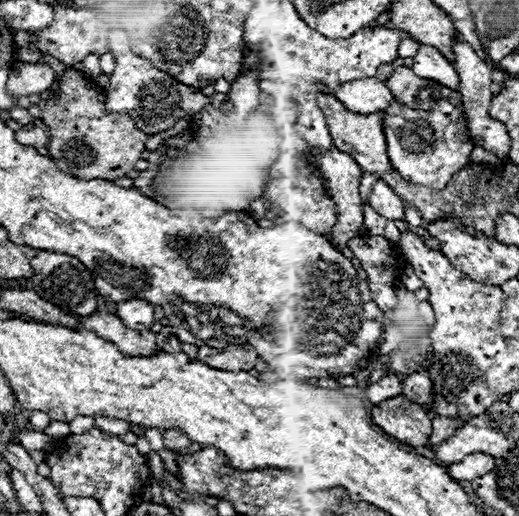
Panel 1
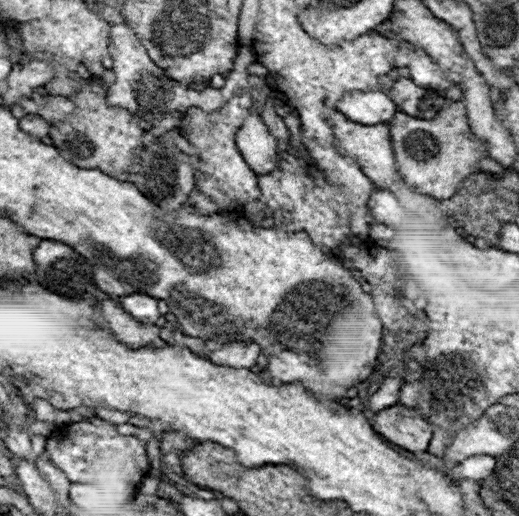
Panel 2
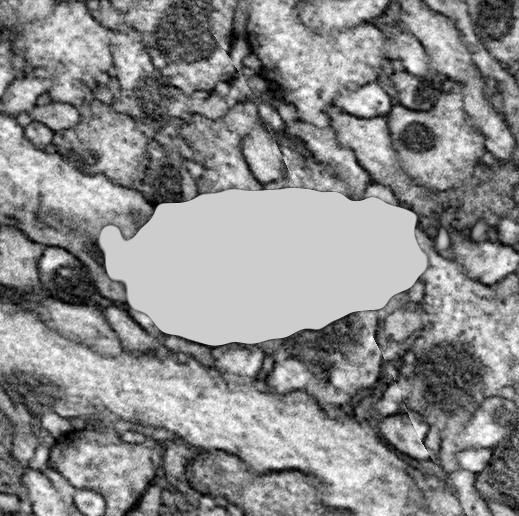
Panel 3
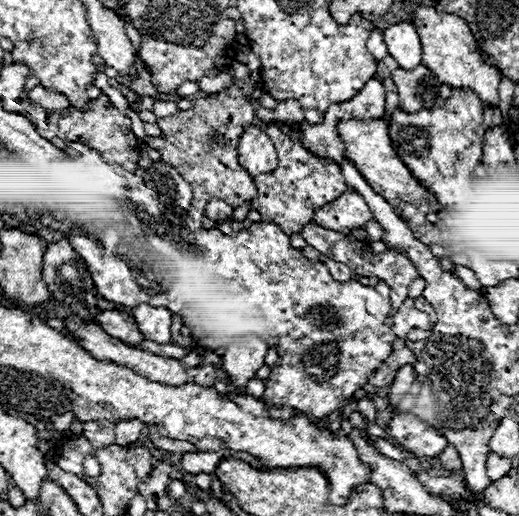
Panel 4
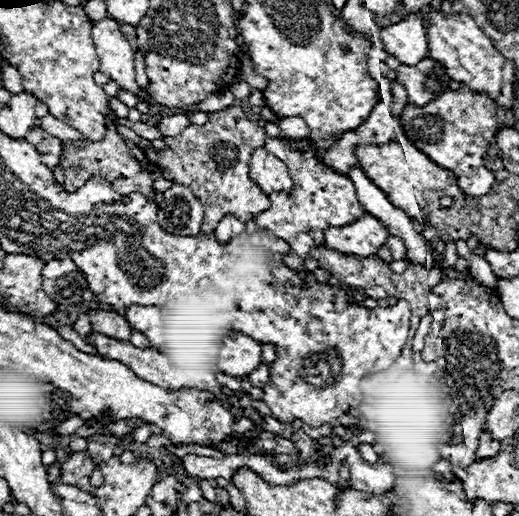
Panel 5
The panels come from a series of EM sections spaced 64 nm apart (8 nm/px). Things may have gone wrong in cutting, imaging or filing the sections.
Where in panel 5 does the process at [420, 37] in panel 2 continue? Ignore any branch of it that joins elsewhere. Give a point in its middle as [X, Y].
[468, 55]

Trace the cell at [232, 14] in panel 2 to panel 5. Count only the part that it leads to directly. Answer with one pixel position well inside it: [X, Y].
[187, 50]

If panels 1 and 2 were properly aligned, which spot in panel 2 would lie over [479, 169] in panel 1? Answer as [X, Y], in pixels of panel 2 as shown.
[483, 179]

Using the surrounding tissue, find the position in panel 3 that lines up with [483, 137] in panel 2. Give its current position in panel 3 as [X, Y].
[479, 129]

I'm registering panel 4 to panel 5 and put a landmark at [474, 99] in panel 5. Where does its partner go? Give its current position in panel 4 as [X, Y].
[464, 110]

